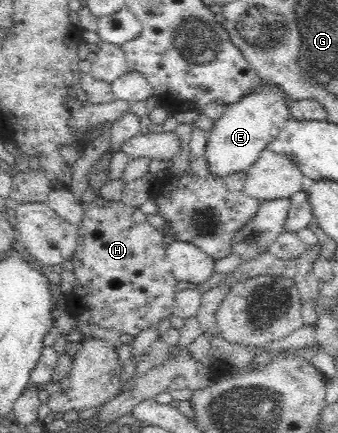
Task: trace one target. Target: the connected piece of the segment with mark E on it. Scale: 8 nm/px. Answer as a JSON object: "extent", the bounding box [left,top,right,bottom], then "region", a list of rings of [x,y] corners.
{"extent":[204,83,290,177],"region":[[[265,83],[256,86],[236,103],[227,105],[226,111],[207,132],[204,159],[214,176],[224,177],[239,171],[248,171],[259,158],[260,152],[280,133],[290,119],[288,96],[280,86]]]}

